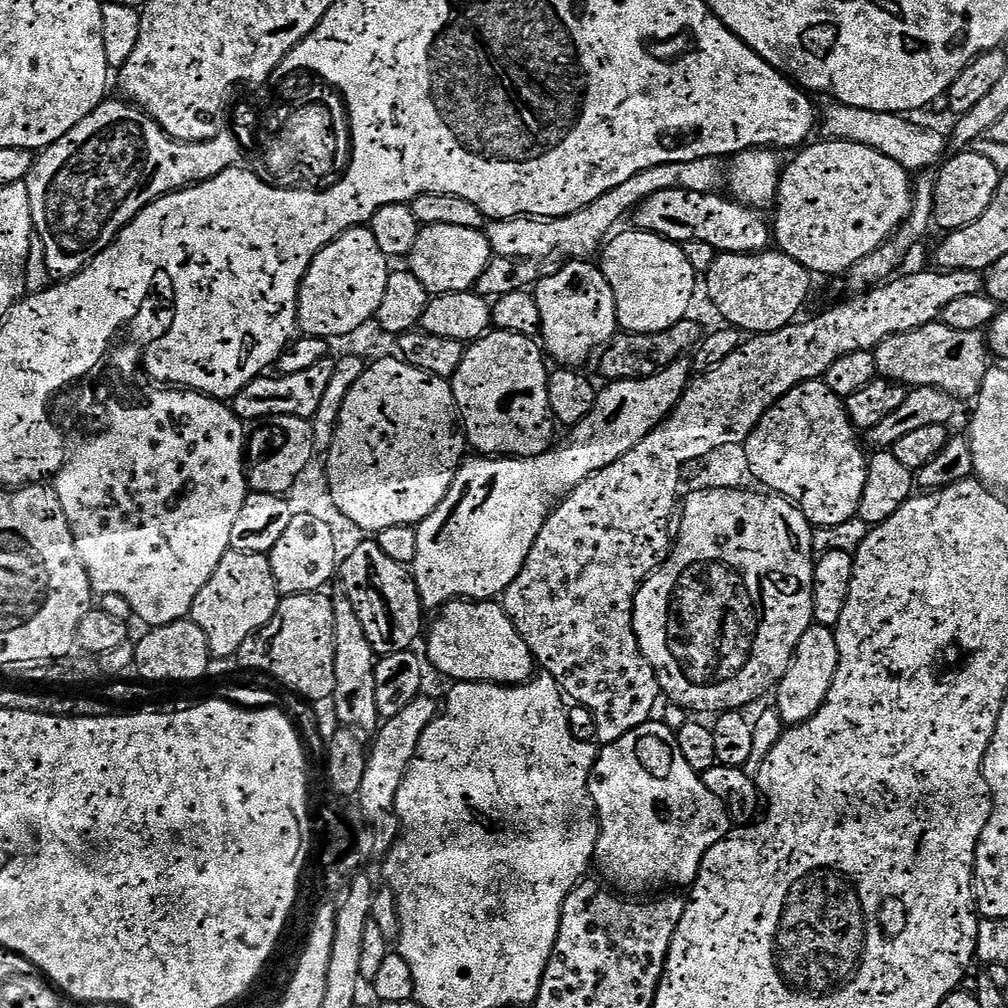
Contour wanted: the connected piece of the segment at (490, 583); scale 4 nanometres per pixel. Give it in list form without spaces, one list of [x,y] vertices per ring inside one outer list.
[[[479,454],[473,455],[473,457],[473,460],[468,458],[461,463],[459,470],[456,471],[454,482],[446,494],[446,498],[442,498],[442,502],[434,510],[434,514],[430,514],[416,528],[417,556],[410,565],[410,571],[413,580],[416,582],[421,605],[428,610],[439,610],[452,600],[490,600],[503,597],[504,591],[510,586],[510,582],[514,582],[514,578],[518,578],[518,574],[524,568],[526,558],[530,554],[530,550],[534,546],[542,526],[548,521],[548,513],[550,511],[548,488],[544,485],[544,480],[540,477],[539,470],[536,469],[537,461],[535,459],[493,458]]]

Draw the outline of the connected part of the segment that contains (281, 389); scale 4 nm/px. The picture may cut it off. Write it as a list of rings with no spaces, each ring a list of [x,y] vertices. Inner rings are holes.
[[[325,358],[319,360],[310,369],[302,370],[301,373],[257,376],[240,393],[232,397],[230,407],[245,422],[251,422],[251,420],[264,422],[273,416],[297,416],[311,421],[326,394],[326,386],[330,386],[330,374],[334,374],[335,369],[335,363],[331,359]]]

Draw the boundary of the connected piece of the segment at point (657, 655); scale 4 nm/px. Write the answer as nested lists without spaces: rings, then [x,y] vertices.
[[[740,487],[689,491],[678,516],[682,530],[674,537],[670,555],[645,580],[632,607],[640,653],[655,670],[661,693],[693,713],[744,710],[759,696],[769,695],[788,673],[802,634],[814,623],[814,525],[792,501],[752,491]]]

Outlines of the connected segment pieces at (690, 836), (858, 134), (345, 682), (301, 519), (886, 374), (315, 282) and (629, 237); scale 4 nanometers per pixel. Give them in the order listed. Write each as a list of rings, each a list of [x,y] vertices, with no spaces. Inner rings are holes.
[[[656,718],[630,730],[618,738],[618,742],[599,749],[588,783],[588,794],[592,797],[600,825],[594,857],[598,868],[600,864],[599,875],[613,889],[624,894],[660,894],[665,890],[687,889],[695,884],[706,854],[724,840],[734,824],[724,803],[710,794],[701,773],[694,771],[690,762],[682,758],[676,732]]]
[[[839,102],[829,103],[829,108],[822,112],[822,132],[830,140],[849,140],[855,144],[866,145],[878,150],[884,157],[898,162],[909,172],[922,172],[928,167],[935,167],[947,153],[947,137],[942,133],[916,124],[909,117],[893,112],[878,112],[862,110],[854,106],[846,106]]]
[[[347,594],[332,596],[334,606],[334,678],[336,694],[334,705],[341,725],[363,730],[377,727],[378,715],[375,706],[375,670],[378,657],[362,630],[362,622]]]
[[[298,514],[290,518],[290,526],[283,532],[282,538],[278,538],[270,553],[270,559],[276,589],[281,597],[327,589],[332,576],[334,580],[338,572],[330,526],[310,514]]]
[[[943,322],[927,324],[906,334],[894,334],[875,348],[876,370],[885,380],[894,380],[909,389],[937,388],[961,402],[979,397],[980,387],[990,367],[990,347],[983,331],[954,330]]]
[[[371,227],[346,230],[310,262],[296,303],[298,328],[306,336],[348,336],[376,315],[390,271],[389,257],[378,250]]]
[[[631,231],[613,235],[602,248],[602,271],[616,299],[616,323],[626,332],[661,332],[689,315],[698,274],[675,240]]]

